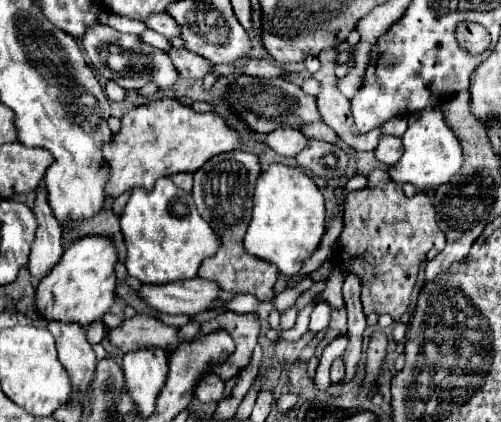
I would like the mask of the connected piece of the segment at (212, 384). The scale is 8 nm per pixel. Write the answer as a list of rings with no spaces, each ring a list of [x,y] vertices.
[[[209,374],[201,380],[201,384],[195,390],[195,398],[199,402],[221,402],[225,400],[225,380],[217,378],[217,374]]]

